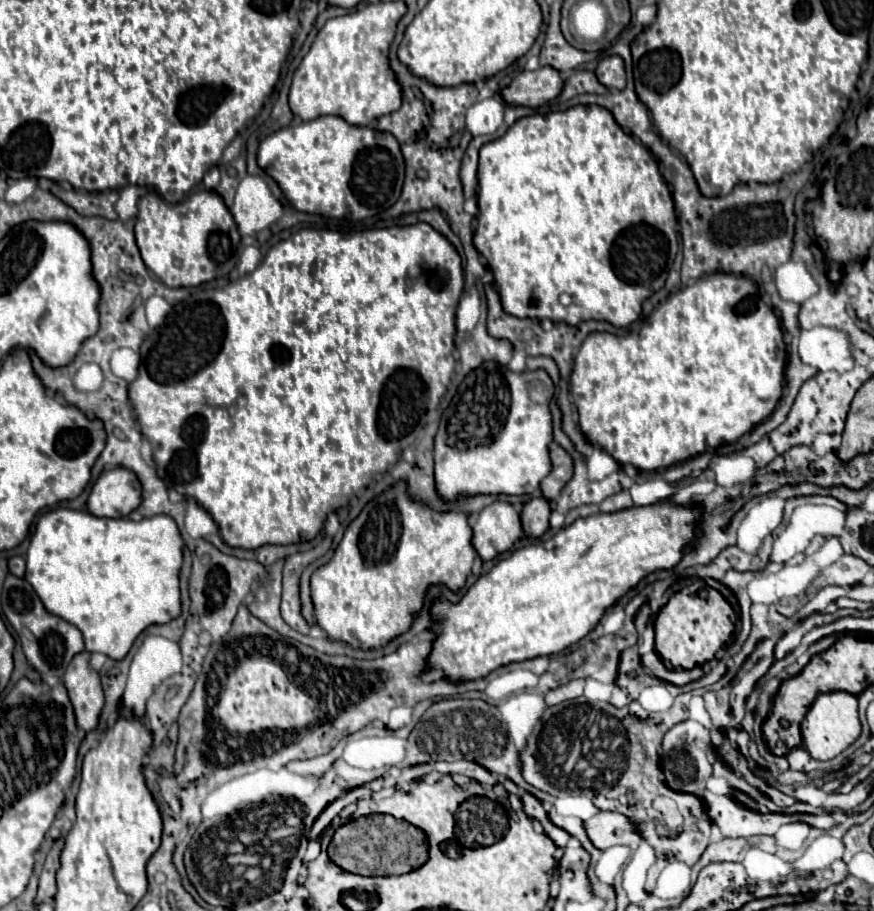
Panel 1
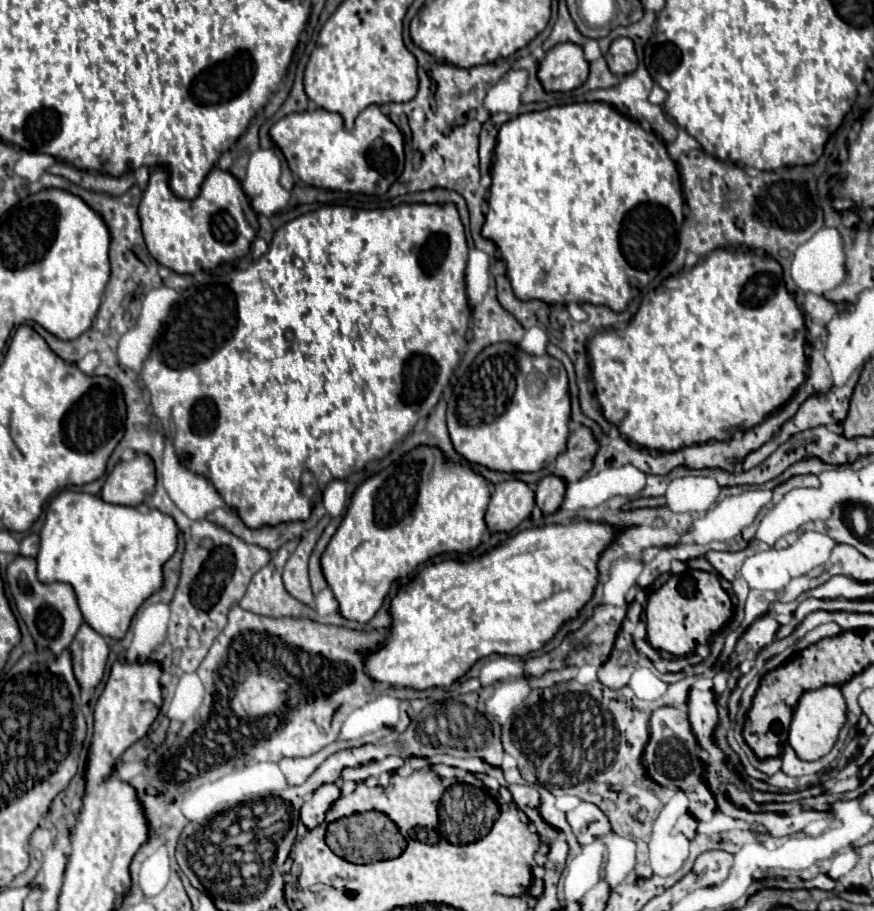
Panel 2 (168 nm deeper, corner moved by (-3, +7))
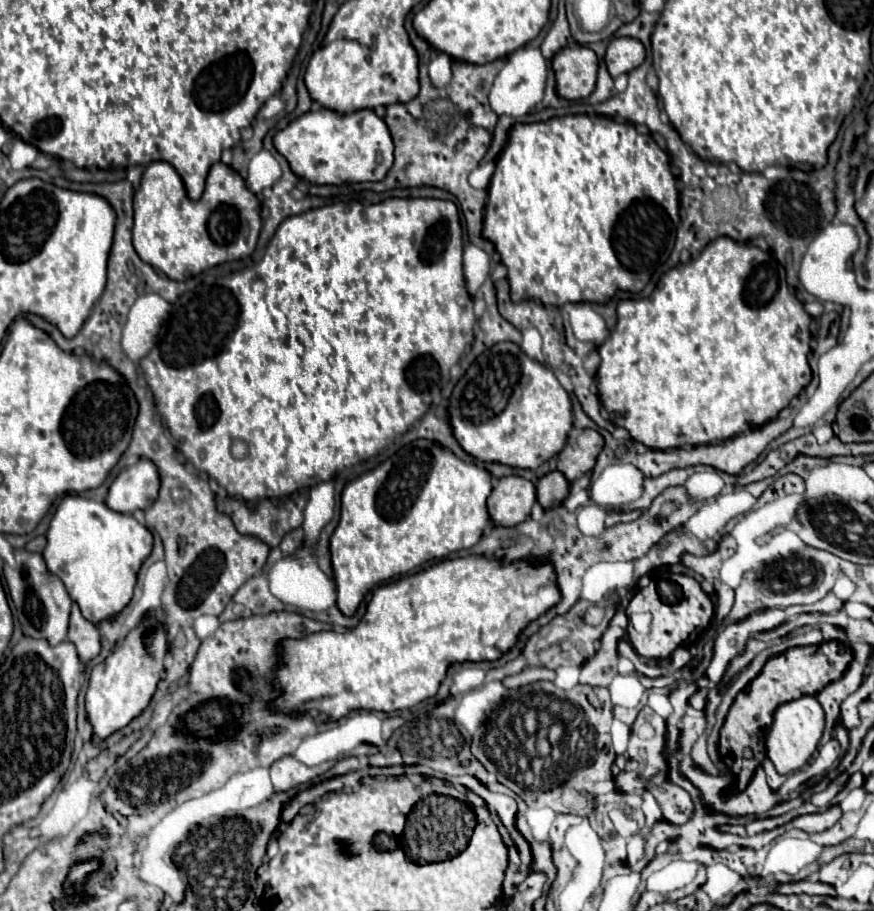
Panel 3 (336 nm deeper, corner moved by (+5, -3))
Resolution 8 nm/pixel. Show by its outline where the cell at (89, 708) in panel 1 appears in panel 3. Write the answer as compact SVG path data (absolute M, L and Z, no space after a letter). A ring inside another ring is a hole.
M73 604L73 610L71 610L71 622L69 622L67 640L77 648L77 654L79 654L83 664L93 660L101 652L99 628L83 618L83 614L79 612L77 604Z

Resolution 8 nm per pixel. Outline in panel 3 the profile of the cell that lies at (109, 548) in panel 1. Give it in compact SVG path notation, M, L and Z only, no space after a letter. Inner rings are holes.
M65 496L57 506L47 528L47 546L43 558L47 570L61 576L69 596L79 604L91 624L115 618L131 602L141 564L153 550L153 532L129 514L109 510L105 504Z

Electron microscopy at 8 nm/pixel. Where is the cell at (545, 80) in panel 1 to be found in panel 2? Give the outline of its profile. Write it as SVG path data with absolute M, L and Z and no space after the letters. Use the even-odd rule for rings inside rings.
M557 44L539 62L537 72L547 92L569 92L585 84L589 76L589 62L579 44Z

